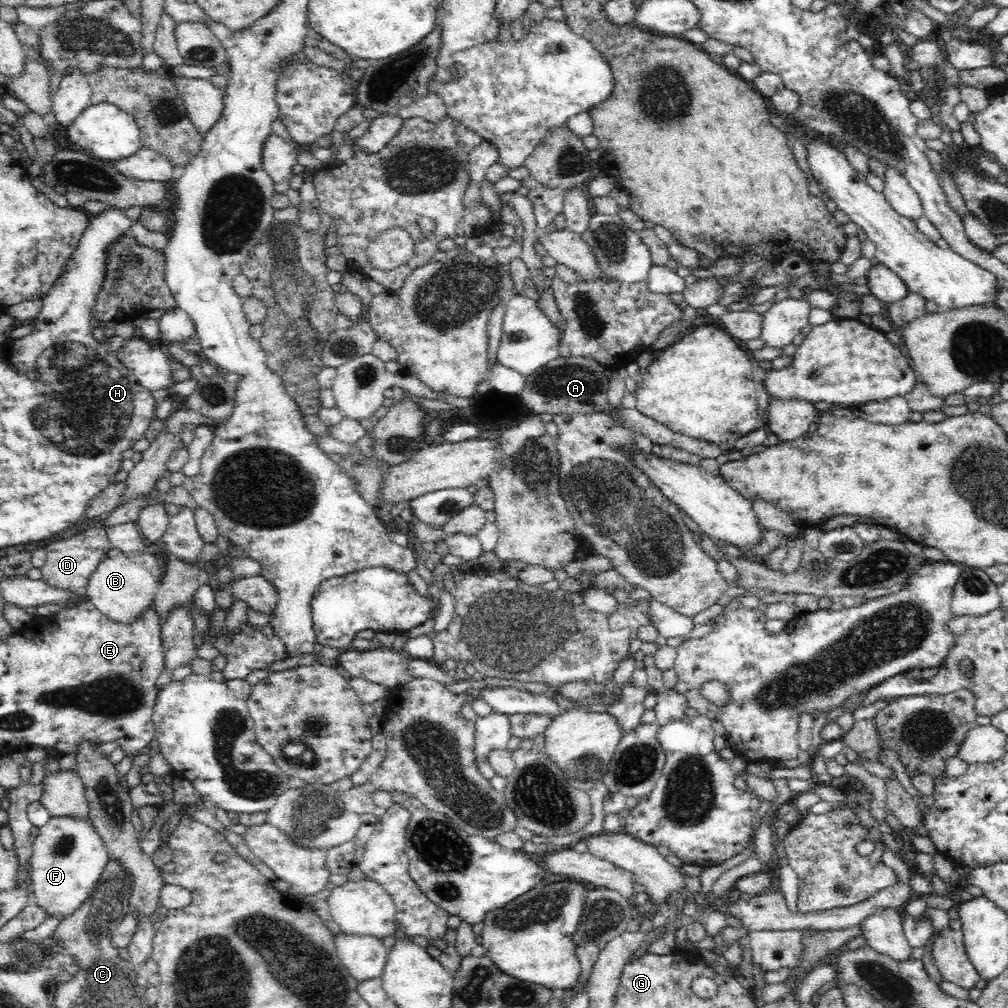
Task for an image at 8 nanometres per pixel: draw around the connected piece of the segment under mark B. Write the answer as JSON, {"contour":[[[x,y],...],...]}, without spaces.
{"contour":[[[108,547],[102,554],[98,566],[90,574],[87,583],[87,600],[110,621],[114,623],[132,623],[153,604],[162,578],[161,557],[147,551],[135,551],[126,554],[125,551]]]}

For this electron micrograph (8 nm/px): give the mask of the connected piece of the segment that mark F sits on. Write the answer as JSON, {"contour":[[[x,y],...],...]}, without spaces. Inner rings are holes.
{"contour":[[[50,817],[50,820],[39,828],[39,833],[33,841],[31,861],[32,892],[34,904],[42,907],[48,916],[69,917],[88,898],[90,892],[97,886],[105,866],[110,861],[106,845],[88,819],[80,817]]]}

